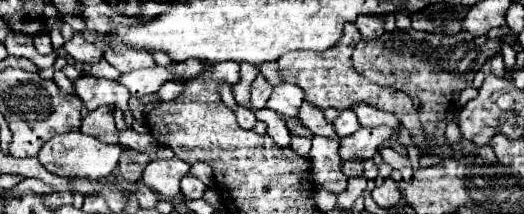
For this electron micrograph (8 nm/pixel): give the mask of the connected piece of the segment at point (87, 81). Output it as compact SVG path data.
M83 75L73 81L75 93L81 97L87 111L95 111L101 105L112 103L114 108L121 108L123 112L129 109L129 91L125 87L119 87L115 81L97 79L93 75Z

